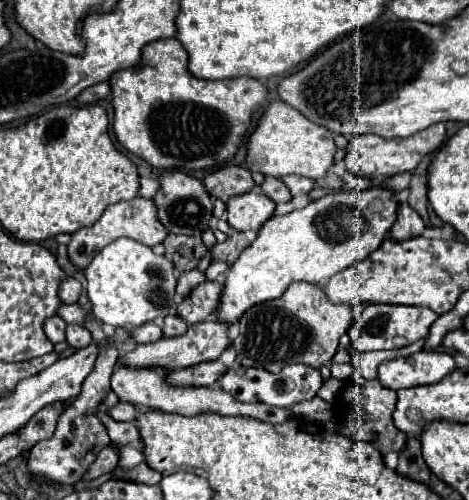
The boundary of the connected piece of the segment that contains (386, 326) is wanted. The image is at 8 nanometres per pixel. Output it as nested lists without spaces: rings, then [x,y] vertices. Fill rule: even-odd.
[[[366,304],[360,312],[360,316],[354,320],[350,328],[350,338],[356,350],[370,352],[370,350],[394,350],[408,344],[414,344],[416,340],[422,340],[428,336],[428,328],[438,318],[436,312],[424,306],[402,306],[402,304]]]

